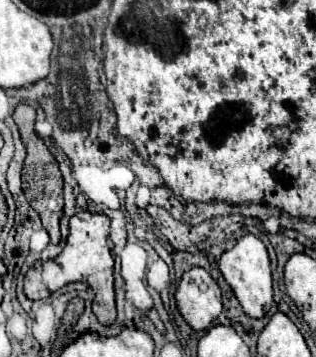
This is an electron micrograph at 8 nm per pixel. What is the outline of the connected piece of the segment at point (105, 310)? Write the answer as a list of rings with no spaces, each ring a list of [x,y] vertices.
[[[87,210],[75,214],[69,220],[69,238],[67,238],[63,252],[53,260],[35,262],[29,268],[29,272],[25,276],[25,296],[31,300],[41,300],[41,298],[51,296],[55,290],[59,290],[61,286],[65,286],[69,282],[87,282],[95,292],[93,314],[99,318],[101,324],[105,324],[105,326],[113,324],[115,316],[117,316],[115,290],[113,290],[115,260],[107,246],[107,238],[109,238],[109,218],[107,216],[91,214]]]

